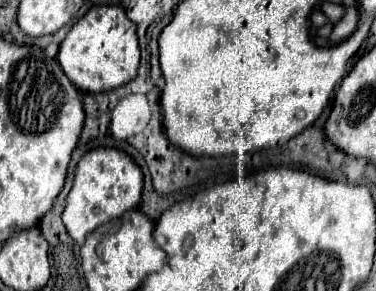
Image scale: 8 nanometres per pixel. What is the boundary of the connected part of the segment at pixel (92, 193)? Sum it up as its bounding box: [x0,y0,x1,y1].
[62,148,142,244]

